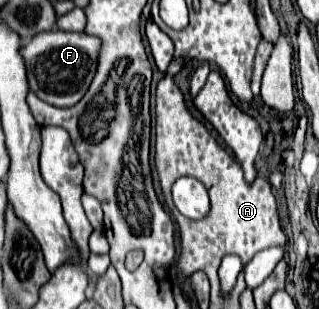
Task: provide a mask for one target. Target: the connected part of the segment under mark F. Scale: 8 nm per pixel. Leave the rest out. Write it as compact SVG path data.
M62 29L38 33L28 45L22 47L30 91L34 91L42 101L54 107L76 105L84 97L96 75L100 47L100 39L88 33L68 33Z

